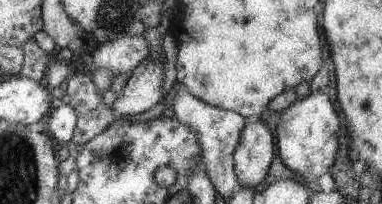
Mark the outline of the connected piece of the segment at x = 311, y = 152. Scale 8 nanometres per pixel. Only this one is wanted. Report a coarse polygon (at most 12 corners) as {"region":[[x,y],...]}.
{"region":[[323,92],[280,115],[279,156],[317,180],[335,166],[341,120]]}

